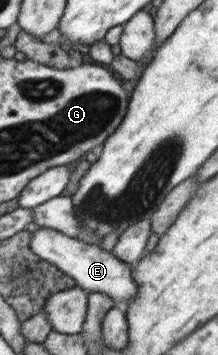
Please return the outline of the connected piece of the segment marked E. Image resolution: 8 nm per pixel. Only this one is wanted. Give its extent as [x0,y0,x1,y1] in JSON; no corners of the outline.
[30,228,138,309]

